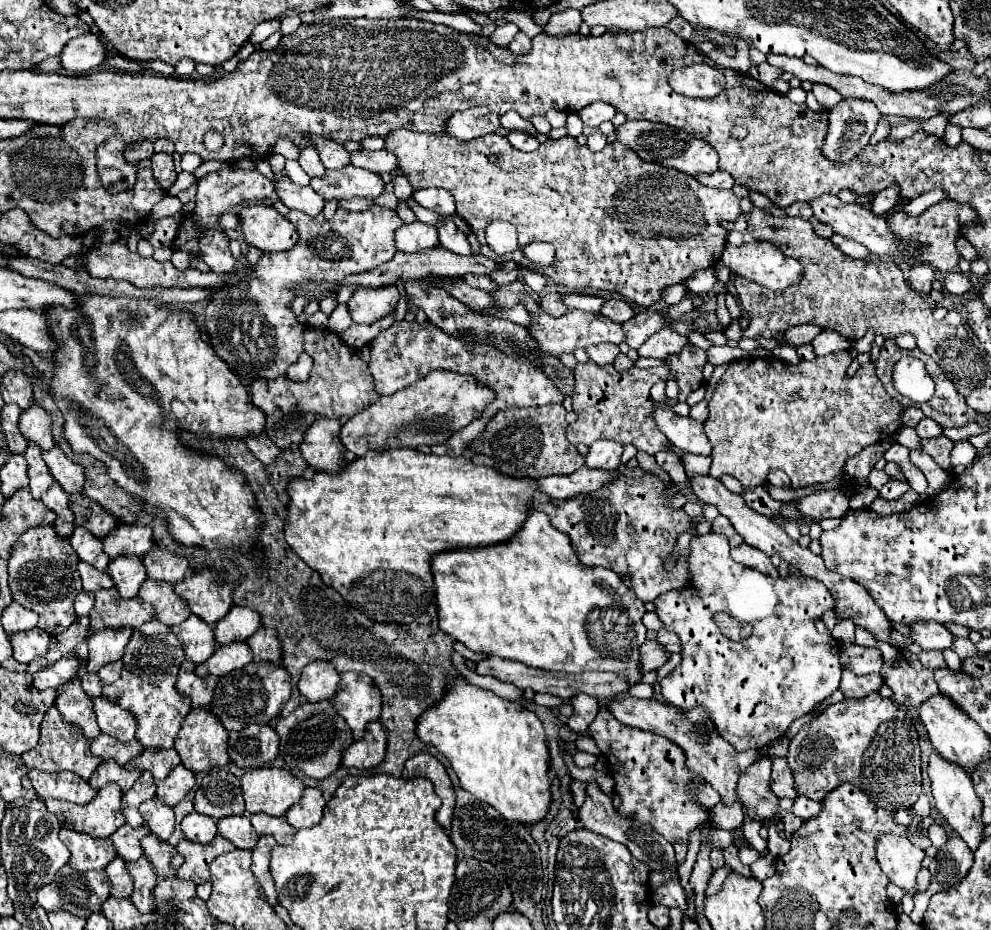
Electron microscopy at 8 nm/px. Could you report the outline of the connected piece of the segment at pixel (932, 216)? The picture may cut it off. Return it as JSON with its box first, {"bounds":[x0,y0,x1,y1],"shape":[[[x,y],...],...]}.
{"bounds":[887,200,975,272],"shape":[[[953,200],[937,202],[931,208],[927,208],[921,216],[907,216],[905,212],[897,212],[887,220],[887,224],[889,224],[889,228],[891,228],[891,232],[895,236],[899,236],[899,238],[915,238],[915,240],[923,242],[925,250],[917,260],[923,262],[923,264],[931,264],[933,268],[937,268],[941,272],[957,268],[959,254],[957,254],[957,248],[955,248],[955,238],[961,236],[959,228],[963,224],[971,224],[971,222],[975,222],[973,208],[969,204],[957,204]]]}

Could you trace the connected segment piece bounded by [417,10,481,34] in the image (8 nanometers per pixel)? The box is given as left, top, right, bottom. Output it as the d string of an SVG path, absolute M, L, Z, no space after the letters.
M417 10L417 18L421 20L431 20L431 22L437 22L437 24L445 24L457 32L471 32L471 34L481 34L481 26L471 20L469 16L453 16L453 14L443 14L443 12L425 12L425 10Z

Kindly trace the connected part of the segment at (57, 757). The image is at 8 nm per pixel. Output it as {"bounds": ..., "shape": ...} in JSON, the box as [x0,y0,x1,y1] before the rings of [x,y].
{"bounds":[21,706,101,780],"shape":[[[51,706],[47,710],[47,714],[43,716],[39,744],[33,750],[25,752],[21,758],[25,760],[27,768],[37,768],[37,770],[43,770],[43,772],[69,770],[69,772],[75,772],[77,776],[81,776],[83,780],[89,780],[91,774],[95,772],[95,768],[101,764],[101,760],[91,754],[89,740],[83,736],[83,732],[77,726],[73,728],[73,724],[65,724],[55,706]]]}

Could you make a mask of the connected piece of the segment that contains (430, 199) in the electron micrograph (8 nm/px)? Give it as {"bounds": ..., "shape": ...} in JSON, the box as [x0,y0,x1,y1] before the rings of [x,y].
{"bounds":[413,188,455,214],"shape":[[[425,188],[425,190],[417,190],[413,192],[413,198],[429,208],[435,210],[437,214],[455,214],[455,200],[451,196],[449,190],[445,188]]]}

